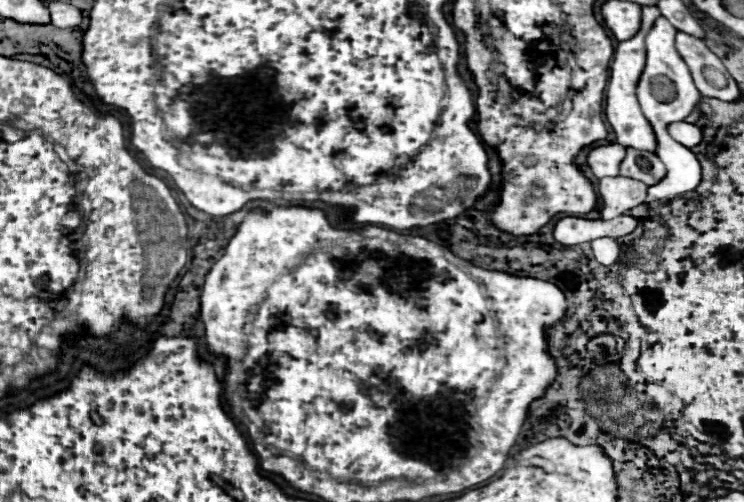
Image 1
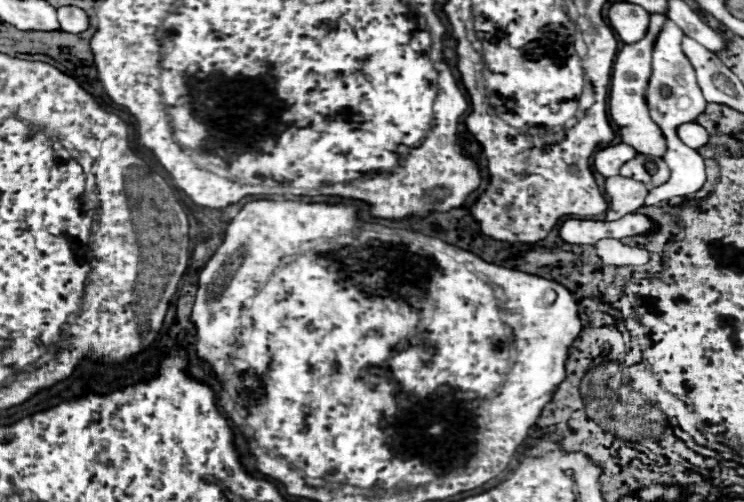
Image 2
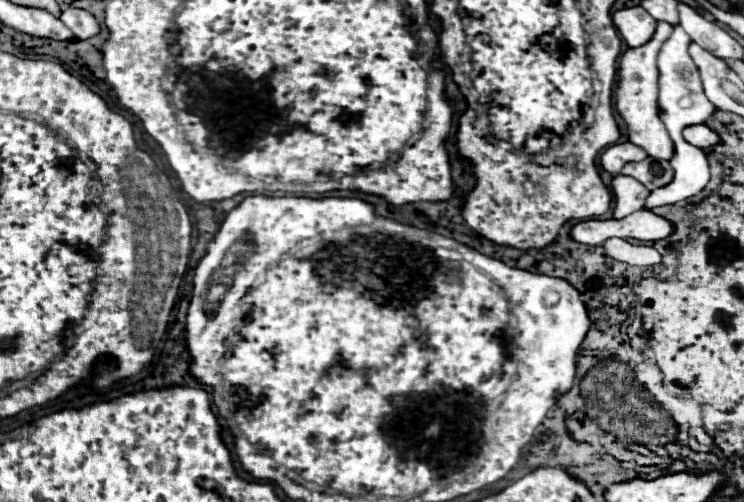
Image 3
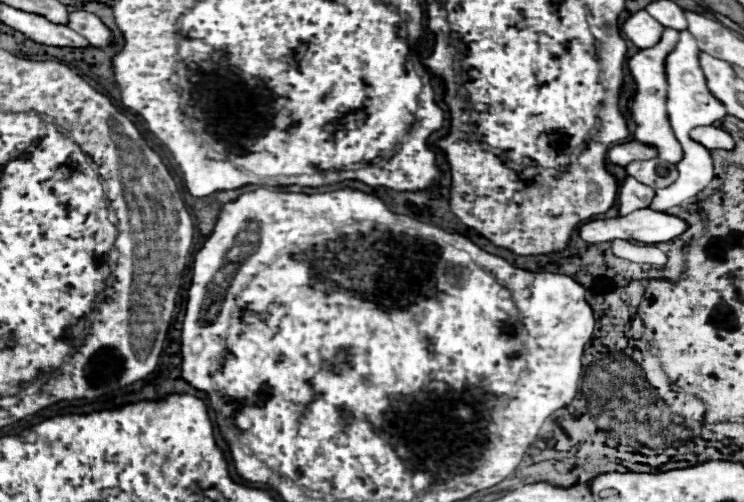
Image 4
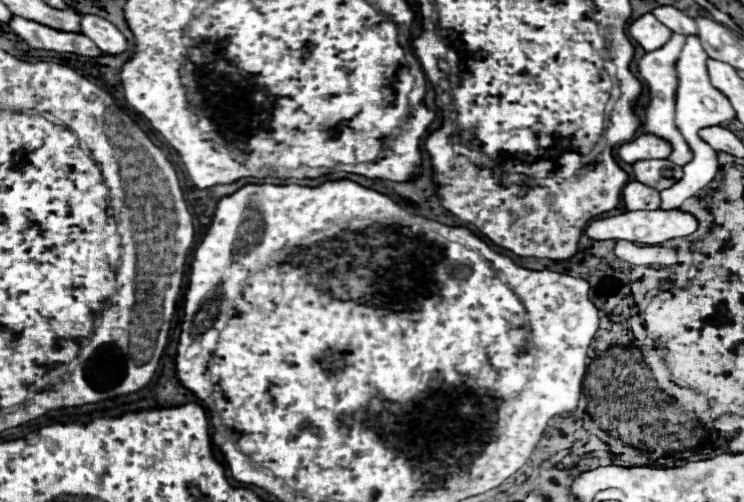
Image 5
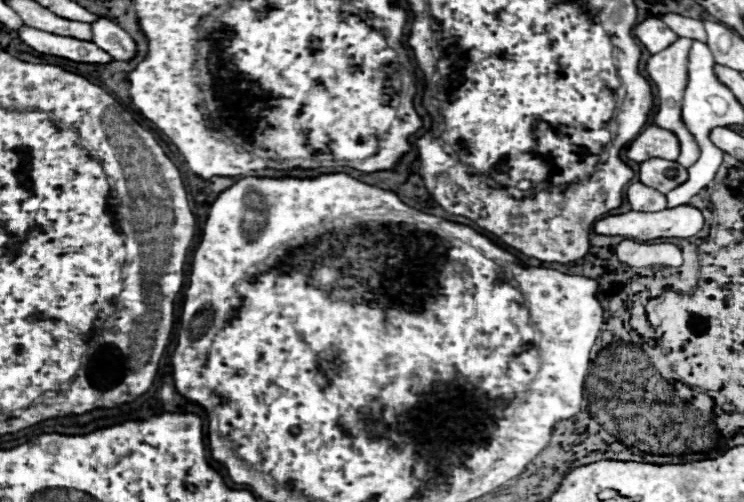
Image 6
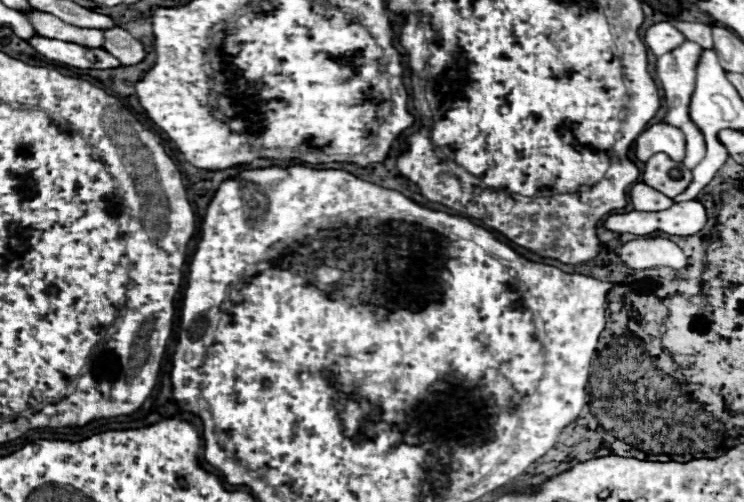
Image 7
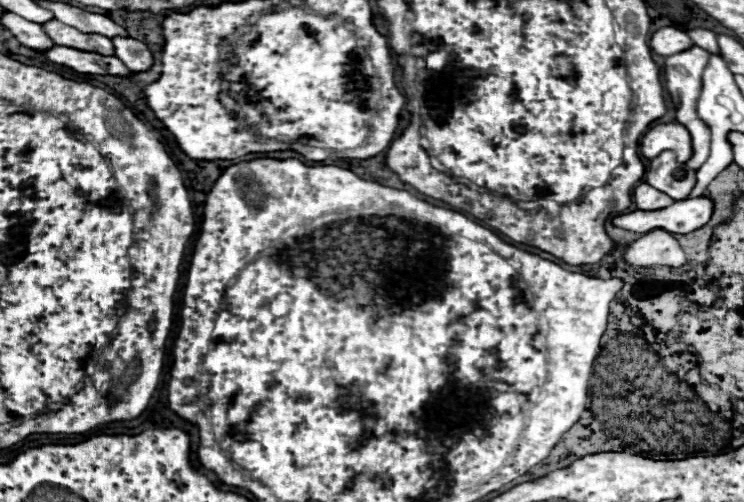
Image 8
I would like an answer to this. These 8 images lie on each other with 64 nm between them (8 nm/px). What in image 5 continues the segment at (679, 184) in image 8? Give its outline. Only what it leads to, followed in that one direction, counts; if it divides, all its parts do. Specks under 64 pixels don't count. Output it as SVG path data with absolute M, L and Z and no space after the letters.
M640 160L640 164L634 164L634 178L656 190L670 188L682 176L682 168L670 160Z

